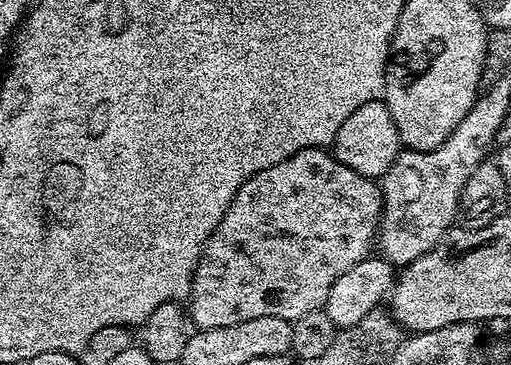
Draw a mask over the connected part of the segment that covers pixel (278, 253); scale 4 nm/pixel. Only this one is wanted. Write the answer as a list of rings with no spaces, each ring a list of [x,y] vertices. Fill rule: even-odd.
[[[321,147],[301,149],[297,153],[293,153],[293,157],[281,161],[269,169],[261,169],[253,177],[245,180],[241,189],[237,189],[225,217],[221,217],[217,229],[213,229],[213,233],[201,253],[191,286],[190,322],[200,331],[208,331],[229,325],[241,325],[241,321],[253,321],[257,317],[281,317],[294,321],[305,317],[305,313],[324,310],[329,301],[329,289],[333,289],[337,277],[349,273],[349,269],[353,269],[353,265],[357,265],[362,259],[368,258],[372,254],[382,212],[383,193],[380,184],[376,180],[365,178],[361,173],[353,173],[353,169],[349,169],[344,163],[337,162],[330,150]]]

